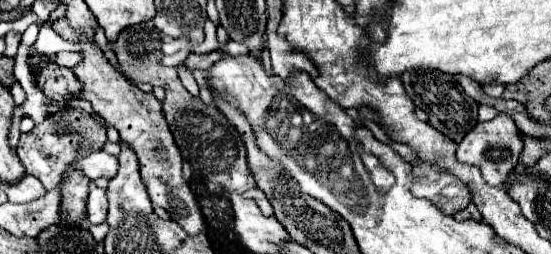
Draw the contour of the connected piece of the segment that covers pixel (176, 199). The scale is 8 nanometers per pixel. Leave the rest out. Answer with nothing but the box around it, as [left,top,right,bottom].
[52,18,204,236]

